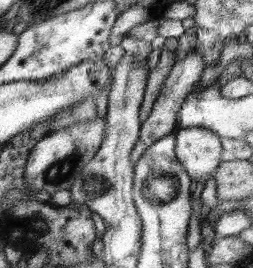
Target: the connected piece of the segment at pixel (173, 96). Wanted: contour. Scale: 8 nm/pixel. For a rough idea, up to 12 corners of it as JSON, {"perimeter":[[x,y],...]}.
{"perimeter":[[197,50],[176,61],[131,154],[149,146],[177,130],[184,98],[206,64]]}

